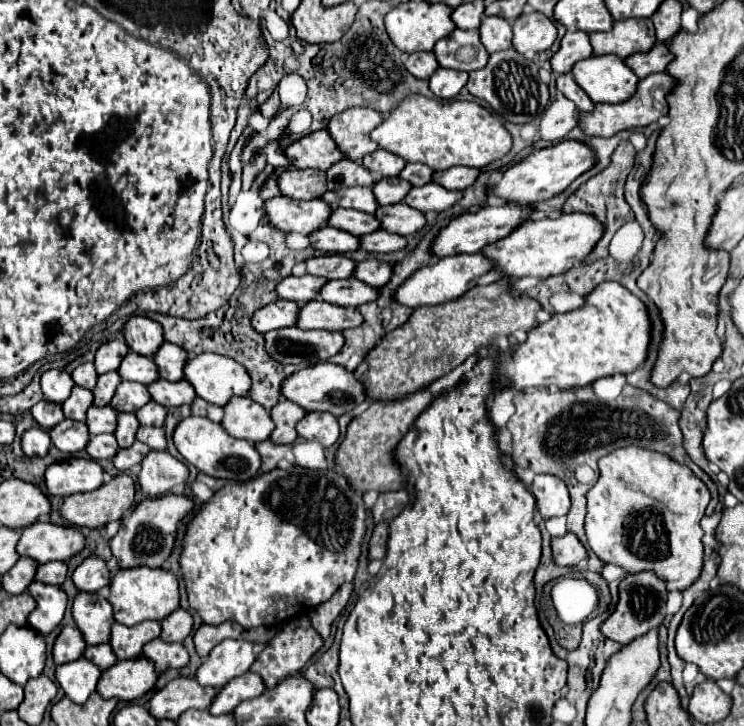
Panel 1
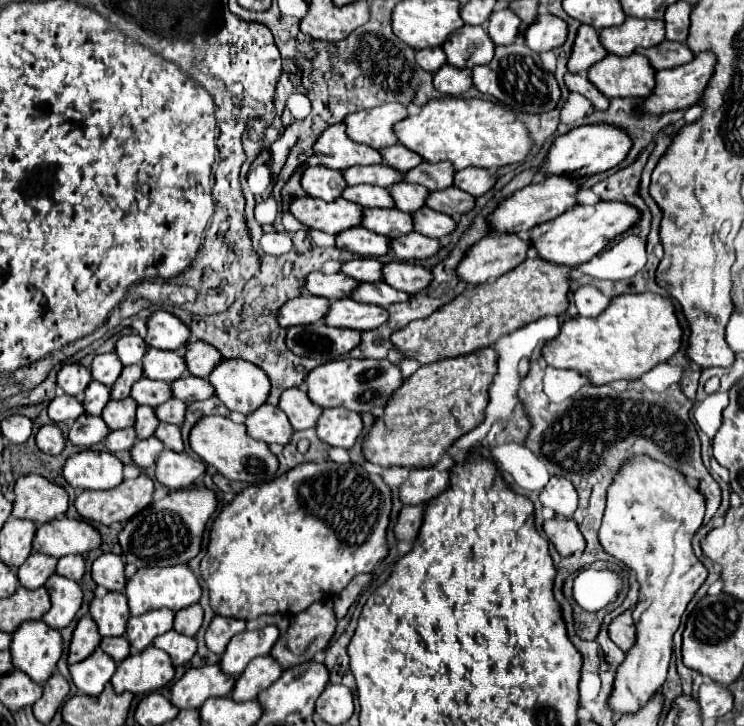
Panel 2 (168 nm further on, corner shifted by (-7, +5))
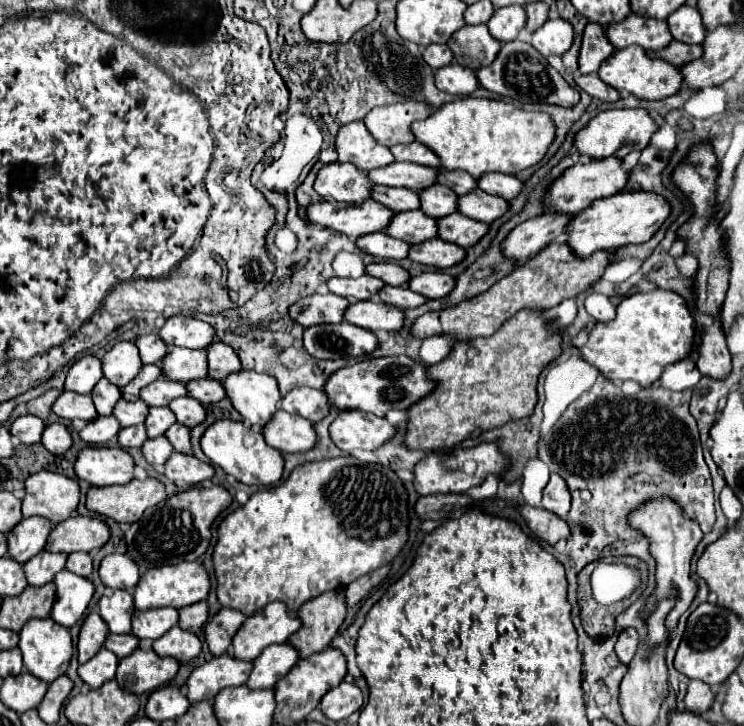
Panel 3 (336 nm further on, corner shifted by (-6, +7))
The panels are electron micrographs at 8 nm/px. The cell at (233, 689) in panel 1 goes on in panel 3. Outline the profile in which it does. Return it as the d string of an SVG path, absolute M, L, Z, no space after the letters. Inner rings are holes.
M271 645L253 663L253 673L249 675L249 689L271 689L281 677L285 677L291 667L299 661L299 651L289 645Z

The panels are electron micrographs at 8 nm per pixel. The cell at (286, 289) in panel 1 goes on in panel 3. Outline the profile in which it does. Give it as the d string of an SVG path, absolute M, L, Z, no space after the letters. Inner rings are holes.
M363 275L359 279L339 279L333 277L327 281L327 287L331 293L345 297L349 303L357 303L363 299L373 299L375 293L379 293L379 289L383 289L383 281L371 277L371 275Z

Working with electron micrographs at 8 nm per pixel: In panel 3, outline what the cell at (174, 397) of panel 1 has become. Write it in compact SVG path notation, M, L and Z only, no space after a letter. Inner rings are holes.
M197 379L197 381L189 381L187 383L187 389L189 389L189 395L197 401L203 401L203 405L209 405L209 403L217 403L221 401L223 397L227 397L227 391L223 389L223 383L221 381L215 381L215 379Z

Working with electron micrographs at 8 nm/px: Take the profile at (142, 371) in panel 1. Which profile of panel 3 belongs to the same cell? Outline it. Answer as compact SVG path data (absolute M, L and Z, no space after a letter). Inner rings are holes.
M169 347L167 357L163 359L165 377L173 381L193 381L207 377L207 353L193 351L183 347Z

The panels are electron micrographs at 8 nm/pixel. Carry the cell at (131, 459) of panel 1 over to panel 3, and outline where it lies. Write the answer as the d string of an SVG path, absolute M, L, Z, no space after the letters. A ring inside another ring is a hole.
M157 437L157 439L147 439L141 451L151 465L163 465L173 453L173 445L167 441L167 437Z

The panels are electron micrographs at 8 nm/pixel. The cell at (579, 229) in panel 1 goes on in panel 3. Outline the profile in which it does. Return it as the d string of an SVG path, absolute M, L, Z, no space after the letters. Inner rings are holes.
M621 191L613 197L599 199L571 219L567 243L579 257L589 257L599 249L617 249L629 243L647 243L671 213L671 205L663 195L653 191Z

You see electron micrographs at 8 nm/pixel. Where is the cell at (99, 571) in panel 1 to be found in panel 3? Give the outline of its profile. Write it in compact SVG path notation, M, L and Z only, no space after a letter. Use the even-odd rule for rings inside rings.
M119 553L107 555L101 561L99 577L107 587L123 589L123 591L133 591L141 579L135 561L131 561L125 555L119 555Z

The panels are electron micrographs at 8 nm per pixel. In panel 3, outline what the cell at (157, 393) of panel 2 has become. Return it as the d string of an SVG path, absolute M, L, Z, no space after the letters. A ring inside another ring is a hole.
M167 377L147 385L143 391L141 391L141 399L151 405L151 407L163 407L163 405L169 405L173 399L177 397L185 397L187 395L187 387L185 383L177 383L177 381L171 381Z

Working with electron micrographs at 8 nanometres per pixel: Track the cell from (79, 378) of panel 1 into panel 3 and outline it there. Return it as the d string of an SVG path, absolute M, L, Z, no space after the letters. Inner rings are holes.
M119 341L109 353L103 355L103 375L119 387L133 381L133 377L139 375L141 367L143 361L133 341Z

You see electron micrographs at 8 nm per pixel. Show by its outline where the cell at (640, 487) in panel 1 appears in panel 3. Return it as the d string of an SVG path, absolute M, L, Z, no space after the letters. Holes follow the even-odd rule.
M657 499L657 501L647 501L645 505L641 505L635 513L631 513L629 517L629 523L643 531L649 541L651 541L651 555L655 557L657 561L657 589L653 593L653 597L647 601L647 607L645 611L641 613L643 621L651 615L651 611L655 609L655 605L669 595L669 591L673 589L673 585L679 589L679 599L677 599L677 605L673 607L673 611L667 615L667 629L673 633L675 625L677 625L677 619L689 609L695 593L697 593L697 585L691 581L689 577L689 571L691 571L691 557L695 555L695 549L697 545L701 543L703 539L703 533L699 529L699 525L695 521L689 521L687 517L683 517L681 513L681 507L675 503L675 501L669 501L669 499Z

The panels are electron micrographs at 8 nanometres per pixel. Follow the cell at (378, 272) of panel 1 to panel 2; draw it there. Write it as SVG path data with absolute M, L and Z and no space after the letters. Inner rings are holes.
M392 261L392 263L384 263L382 267L384 267L384 281L394 289L400 289L406 293L422 291L432 281L430 271L420 265Z

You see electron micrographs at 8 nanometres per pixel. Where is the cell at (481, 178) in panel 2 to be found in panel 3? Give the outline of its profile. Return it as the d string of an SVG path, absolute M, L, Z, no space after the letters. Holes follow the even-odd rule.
M487 173L477 183L479 183L479 189L483 189L491 195L499 195L507 201L515 199L523 189L523 181L517 179L515 175L507 175L507 173Z

